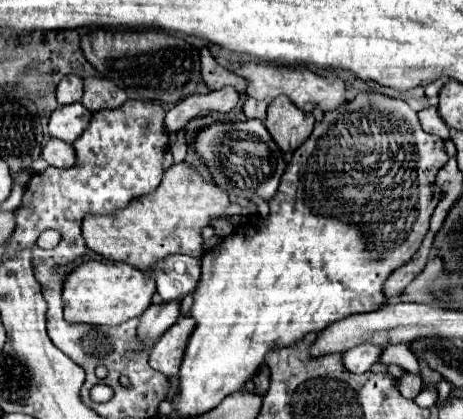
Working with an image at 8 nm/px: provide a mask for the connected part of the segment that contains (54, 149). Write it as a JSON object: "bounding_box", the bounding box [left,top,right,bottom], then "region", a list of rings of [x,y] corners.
{"bounding_box":[41,137,75,167],"region":[[[53,137],[43,145],[41,157],[53,167],[71,167],[75,163],[73,145],[65,143],[61,139],[53,139]]]}

